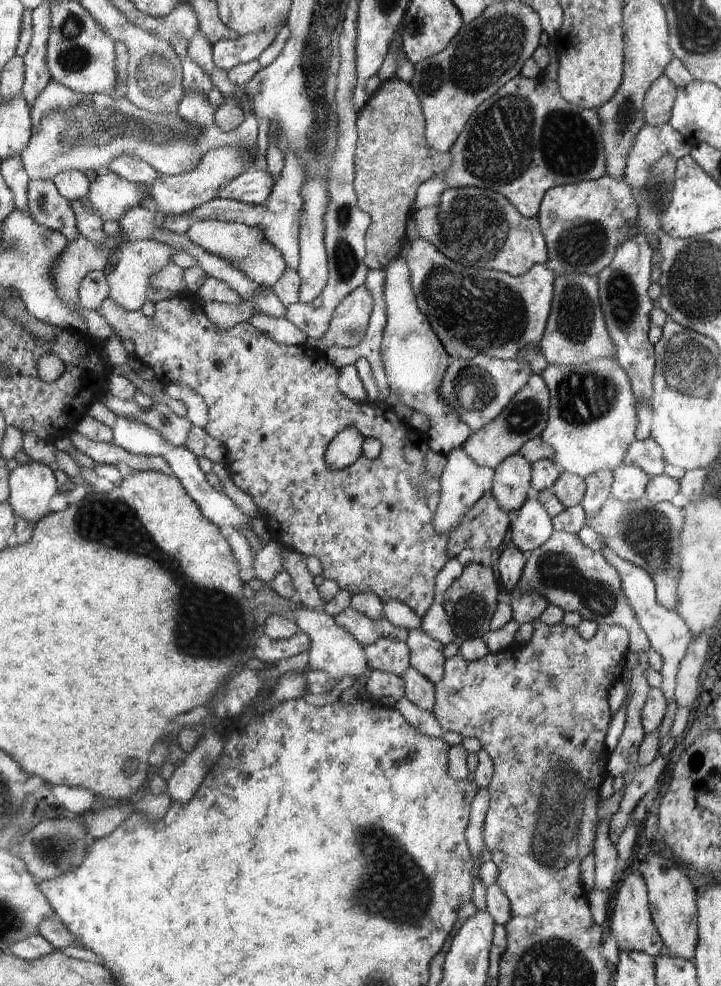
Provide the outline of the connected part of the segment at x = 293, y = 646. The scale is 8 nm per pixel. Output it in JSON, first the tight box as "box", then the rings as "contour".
{"box":[255,630,309,664],"contour":[[[300,630],[294,636],[284,640],[272,640],[262,635],[256,644],[255,657],[269,664],[278,664],[306,651],[309,644],[307,635]]]}

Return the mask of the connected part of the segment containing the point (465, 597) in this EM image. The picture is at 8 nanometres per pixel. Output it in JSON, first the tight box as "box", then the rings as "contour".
{"box":[444,562,498,642],"contour":[[[473,562],[464,568],[461,576],[445,591],[444,608],[459,642],[482,639],[482,636],[489,631],[497,607],[498,584],[494,578],[494,571],[490,567]]]}

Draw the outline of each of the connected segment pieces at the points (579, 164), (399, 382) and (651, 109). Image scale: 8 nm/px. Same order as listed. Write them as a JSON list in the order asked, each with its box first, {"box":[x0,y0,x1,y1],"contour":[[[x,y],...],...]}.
[{"box":[414,75,607,217],"contour":[[[540,75],[529,79],[514,77],[487,98],[468,118],[451,147],[453,165],[446,173],[422,183],[414,199],[414,211],[436,206],[446,186],[480,186],[503,194],[525,217],[536,217],[544,193],[555,186],[602,178],[607,174],[601,122],[597,109],[585,109],[566,102],[556,81]]]},{"box":[381,255,472,456],"contour":[[[402,255],[388,263],[385,271],[387,277],[384,300],[387,323],[381,346],[389,388],[397,392],[400,404],[427,417],[429,427],[426,434],[429,447],[435,453],[447,456],[455,448],[462,447],[472,434],[472,429],[460,420],[457,412],[447,408],[447,402],[441,395],[443,378],[452,358],[418,308],[416,295],[412,290],[411,274]]]},{"box":[643,74,676,127],"contour":[[[664,74],[652,82],[643,106],[646,125],[659,127],[669,122],[676,93],[675,84]]]}]

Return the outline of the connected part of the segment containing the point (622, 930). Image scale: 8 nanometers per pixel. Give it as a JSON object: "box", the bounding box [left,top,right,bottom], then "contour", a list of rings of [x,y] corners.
{"box":[608,868,664,958],"contour":[[[635,868],[628,875],[619,889],[617,896],[608,924],[610,932],[616,936],[619,950],[645,952],[654,958],[662,954],[664,947],[663,940],[658,934],[656,925],[652,920],[647,886],[642,869]]]}

